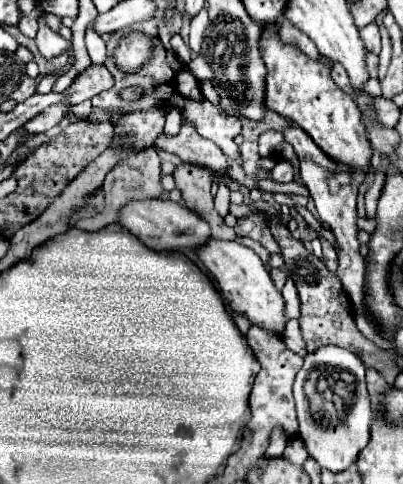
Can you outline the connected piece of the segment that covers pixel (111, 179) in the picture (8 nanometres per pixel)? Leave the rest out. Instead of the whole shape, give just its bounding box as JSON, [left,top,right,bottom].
[76,146,162,230]

